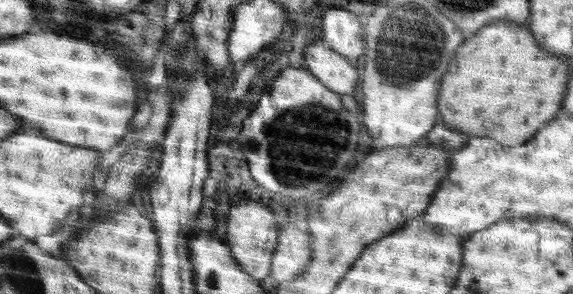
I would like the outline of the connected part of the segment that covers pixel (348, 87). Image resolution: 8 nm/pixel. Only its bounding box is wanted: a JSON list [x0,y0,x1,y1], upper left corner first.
[304,39,358,94]

